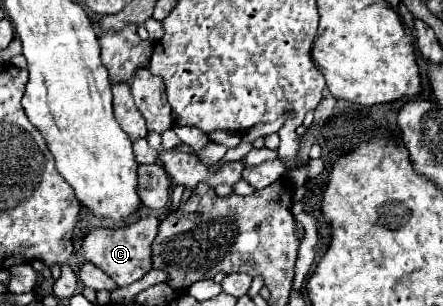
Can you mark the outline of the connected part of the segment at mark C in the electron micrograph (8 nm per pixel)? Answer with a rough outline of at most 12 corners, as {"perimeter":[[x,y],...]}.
{"perimeter":[[159,219],[91,229],[83,257],[117,287],[153,269]]}

